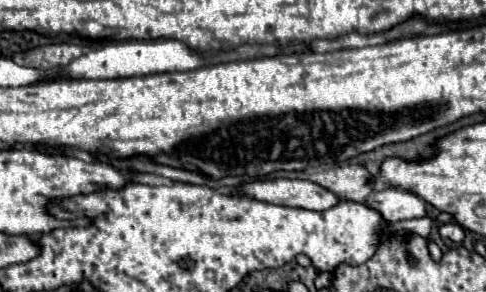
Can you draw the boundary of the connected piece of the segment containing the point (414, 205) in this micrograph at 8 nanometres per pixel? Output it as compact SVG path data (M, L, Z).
M393 187L375 191L373 195L367 197L365 205L377 209L389 223L427 215L427 207L425 207L425 201L421 201L421 197Z

